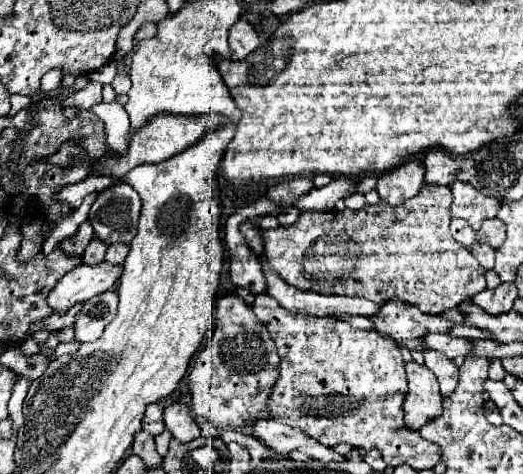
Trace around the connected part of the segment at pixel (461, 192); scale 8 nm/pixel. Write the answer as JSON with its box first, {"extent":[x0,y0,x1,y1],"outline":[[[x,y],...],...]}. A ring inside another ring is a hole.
{"extent":[450,182,500,230],"outline":[[[454,182],[450,184],[450,190],[454,196],[452,214],[466,220],[474,230],[478,230],[486,218],[494,218],[500,210],[500,200],[482,196],[474,186],[466,182]]]}

